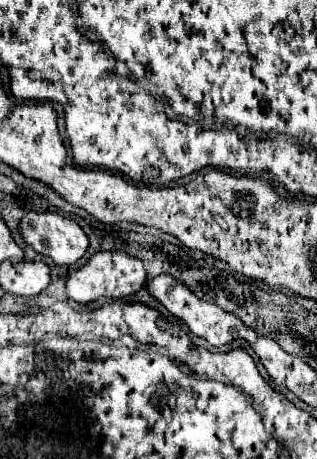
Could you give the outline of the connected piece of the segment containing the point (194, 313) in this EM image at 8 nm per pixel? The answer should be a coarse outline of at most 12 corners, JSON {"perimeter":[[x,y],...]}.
{"perimeter":[[170,274],[146,284],[150,296],[220,348],[244,338],[244,322],[200,300]]}

